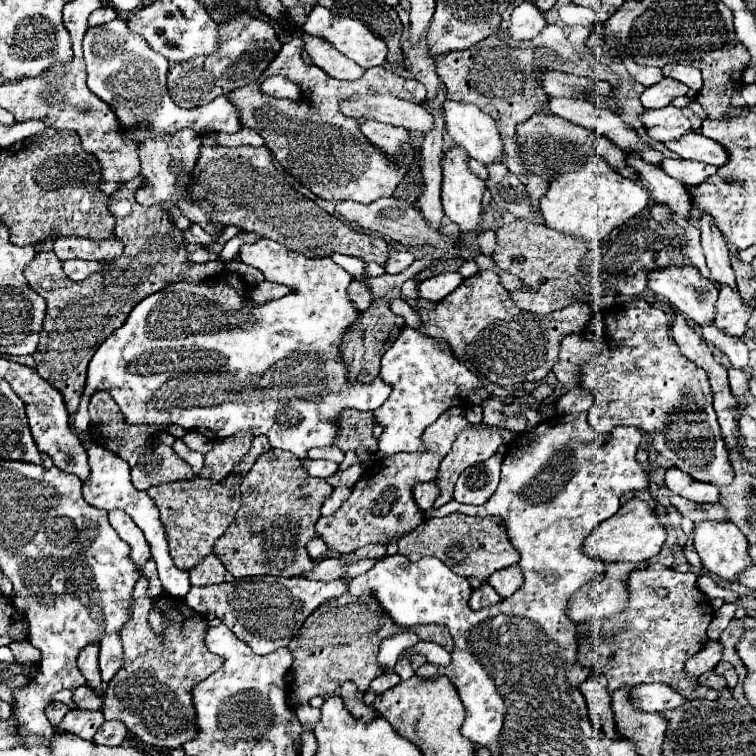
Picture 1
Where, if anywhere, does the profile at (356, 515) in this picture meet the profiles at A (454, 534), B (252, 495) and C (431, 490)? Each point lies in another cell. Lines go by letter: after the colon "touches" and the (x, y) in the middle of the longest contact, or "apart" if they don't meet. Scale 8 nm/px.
A: touches (412, 530)
B: touches (314, 526)
C: touches (413, 495)

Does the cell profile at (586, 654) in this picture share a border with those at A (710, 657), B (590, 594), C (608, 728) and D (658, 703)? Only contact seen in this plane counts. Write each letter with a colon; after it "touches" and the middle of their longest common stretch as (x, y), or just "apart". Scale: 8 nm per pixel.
A: touches (687, 660)
B: touches (626, 595)
C: touches (606, 680)
D: touches (665, 684)

